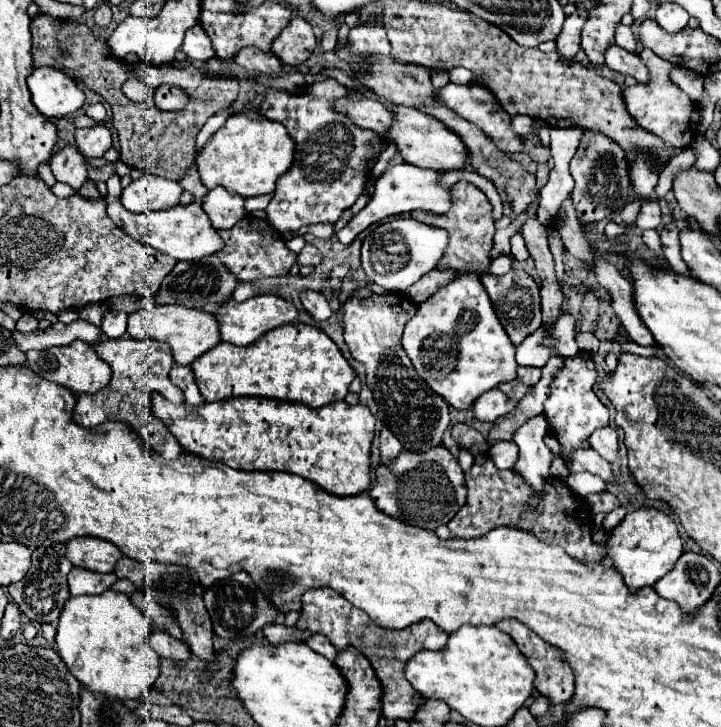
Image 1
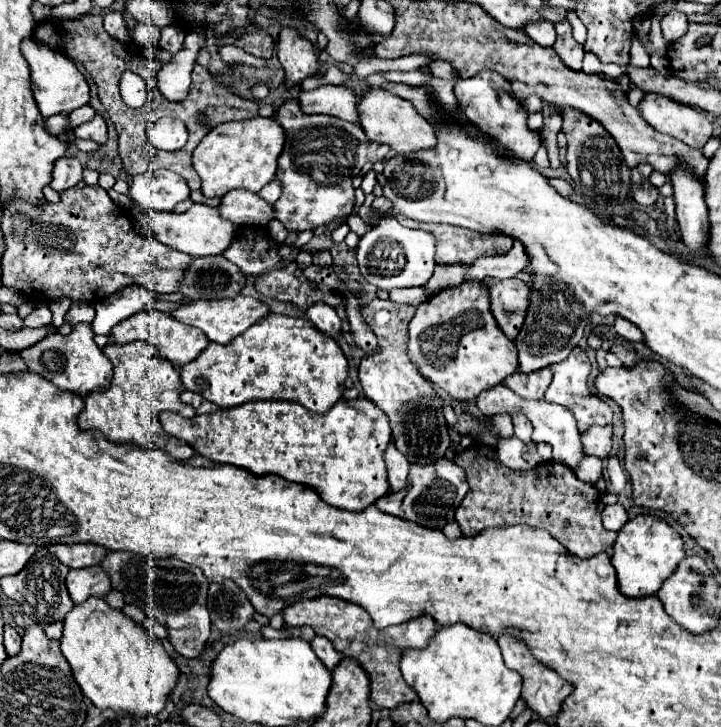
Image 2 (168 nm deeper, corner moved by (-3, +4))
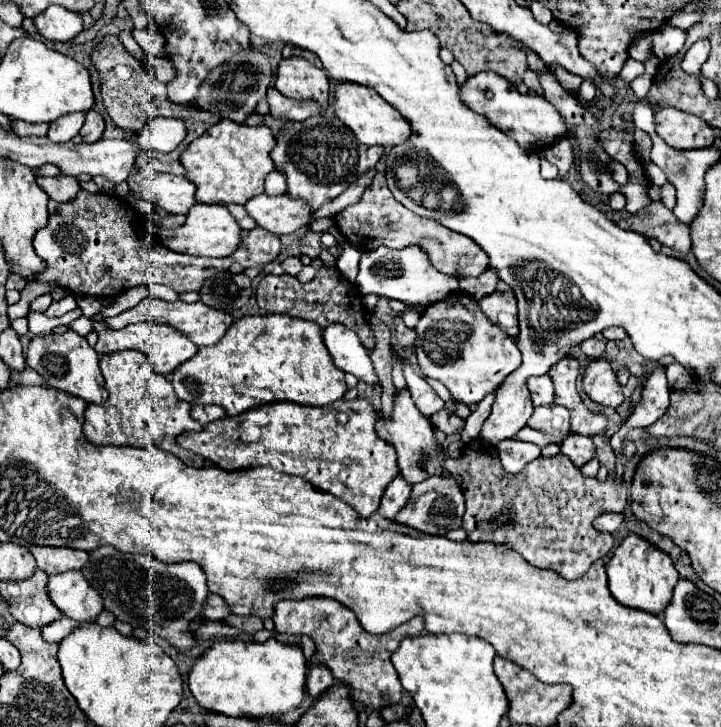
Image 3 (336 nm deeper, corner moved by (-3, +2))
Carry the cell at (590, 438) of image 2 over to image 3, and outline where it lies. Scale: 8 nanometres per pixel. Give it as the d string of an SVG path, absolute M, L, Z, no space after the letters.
M569 435L563 443L561 443L561 453L565 457L571 459L571 463L575 467L583 467L591 457L595 457L595 445L593 445L593 439L591 437L585 437L585 435Z

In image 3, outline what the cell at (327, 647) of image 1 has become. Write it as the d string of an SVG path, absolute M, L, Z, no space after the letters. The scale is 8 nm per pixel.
M309 665L309 677L307 677L307 691L311 695L311 699L319 699L323 695L323 691L329 691L331 685L335 685L335 679L331 675L331 671L323 665Z

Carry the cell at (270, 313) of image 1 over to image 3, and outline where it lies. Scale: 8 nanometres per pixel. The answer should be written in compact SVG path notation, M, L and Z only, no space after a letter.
M147 297L143 299L137 307L133 309L127 309L115 317L109 317L105 319L105 327L109 329L123 329L131 323L139 323L139 321L149 321L149 323L159 323L159 325L169 325L177 331L181 331L183 335L187 335L195 345L215 345L227 331L227 327L233 323L233 317L225 311L215 311L211 307L207 307L205 303L185 303L185 301L163 301L163 299L157 299L157 297Z

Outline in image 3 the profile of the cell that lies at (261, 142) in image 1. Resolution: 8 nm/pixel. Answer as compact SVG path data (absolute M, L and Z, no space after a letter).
M221 119L209 127L199 139L195 139L181 155L185 177L195 183L195 199L201 203L241 203L263 193L265 175L275 169L269 153L275 147L275 137L267 125L239 125L235 121Z

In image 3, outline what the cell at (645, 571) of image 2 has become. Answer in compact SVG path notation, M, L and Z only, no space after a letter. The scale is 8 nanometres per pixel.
M629 535L623 539L623 543L617 547L617 551L607 563L607 575L609 591L621 605L641 609L651 615L659 615L671 603L673 587L679 581L679 573L673 567L671 557L637 535Z

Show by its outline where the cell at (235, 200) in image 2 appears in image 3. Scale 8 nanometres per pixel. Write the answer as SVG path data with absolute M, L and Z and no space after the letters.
M265 193L257 195L245 203L245 209L259 227L275 235L299 231L313 221L313 209L303 199L291 199L287 193L275 197Z

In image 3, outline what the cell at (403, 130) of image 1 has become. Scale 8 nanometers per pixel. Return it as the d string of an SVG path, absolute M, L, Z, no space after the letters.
M345 81L345 83L337 85L333 109L335 109L337 119L341 119L363 145L393 147L393 145L403 143L411 133L409 123L391 105L387 105L387 101L375 89L363 87L359 83Z

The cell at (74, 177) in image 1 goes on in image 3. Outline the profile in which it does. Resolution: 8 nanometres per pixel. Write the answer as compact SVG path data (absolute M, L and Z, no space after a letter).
M57 175L57 177L37 177L37 185L57 203L69 203L79 193L79 181L75 177Z

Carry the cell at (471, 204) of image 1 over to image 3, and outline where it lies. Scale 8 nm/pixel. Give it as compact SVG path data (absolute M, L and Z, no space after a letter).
M385 171L377 173L373 177L373 183L369 189L365 189L363 197L355 203L345 207L341 213L335 217L337 229L343 233L347 243L351 243L355 249L367 253L373 251L375 247L389 247L389 249L405 249L409 245L417 245L429 255L431 265L451 277L479 277L487 269L487 255L483 255L481 247L475 247L471 239L443 227L441 223L419 217L405 209L389 191L387 181L385 181Z

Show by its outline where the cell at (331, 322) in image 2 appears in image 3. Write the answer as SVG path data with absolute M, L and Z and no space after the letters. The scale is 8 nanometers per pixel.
M343 325L327 327L323 331L323 339L337 369L341 369L343 373L355 375L363 383L379 385L379 377L373 369L369 353L351 329Z

